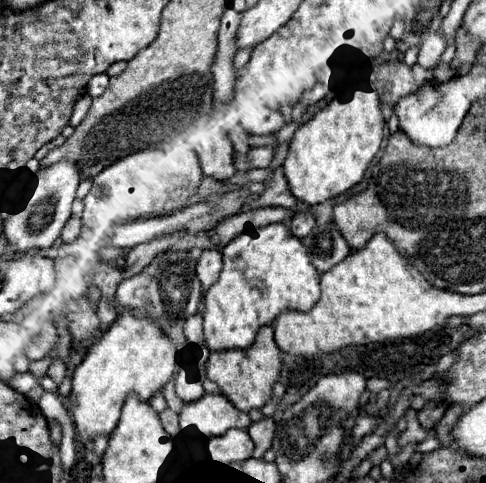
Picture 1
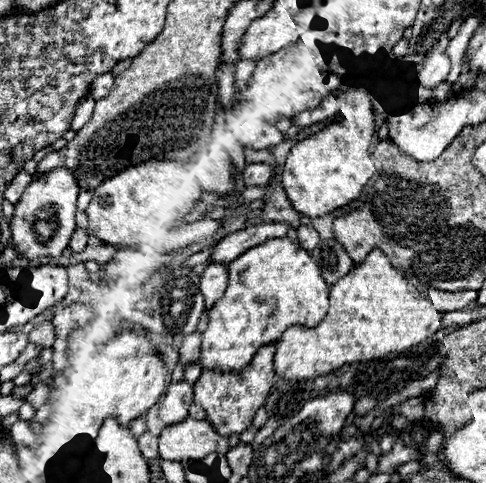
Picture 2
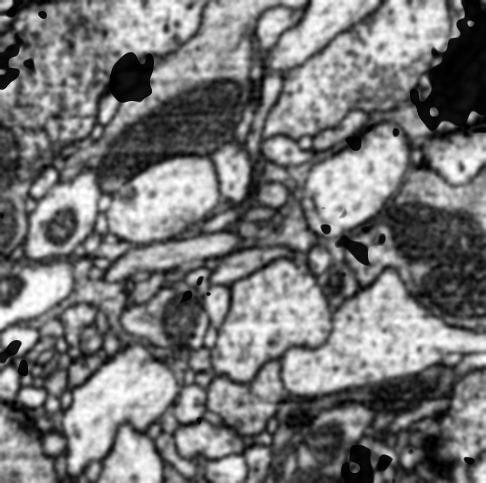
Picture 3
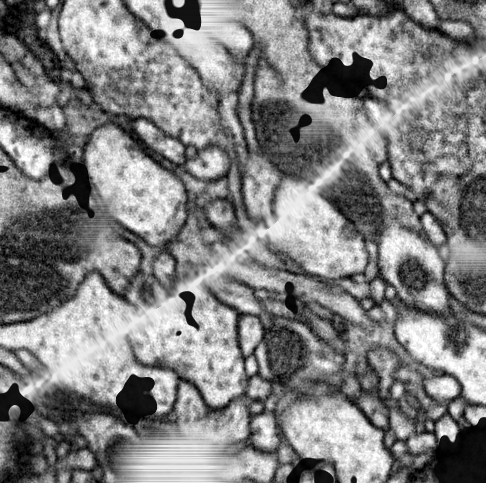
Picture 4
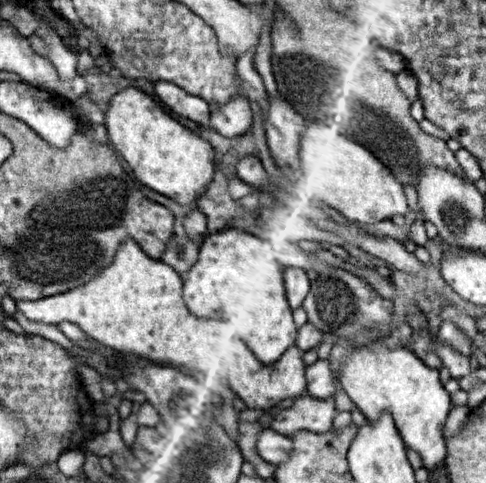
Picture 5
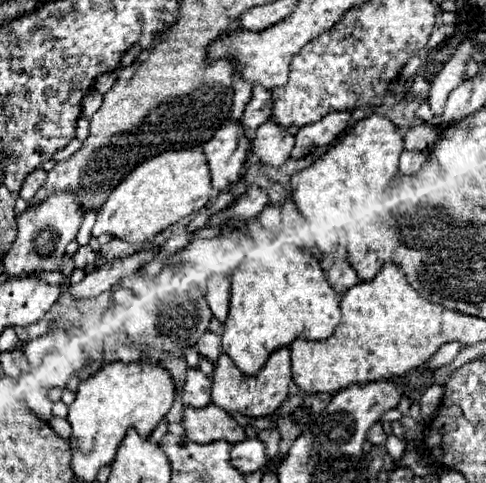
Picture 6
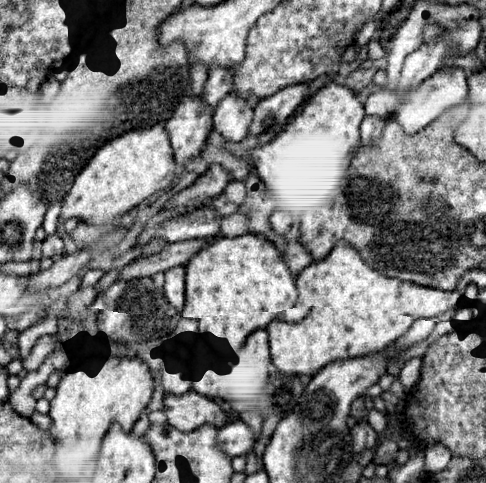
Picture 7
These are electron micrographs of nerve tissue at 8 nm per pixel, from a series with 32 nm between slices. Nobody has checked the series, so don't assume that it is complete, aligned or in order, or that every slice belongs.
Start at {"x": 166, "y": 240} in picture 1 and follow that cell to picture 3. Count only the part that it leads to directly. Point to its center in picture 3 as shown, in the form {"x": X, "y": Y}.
{"x": 143, "y": 291}

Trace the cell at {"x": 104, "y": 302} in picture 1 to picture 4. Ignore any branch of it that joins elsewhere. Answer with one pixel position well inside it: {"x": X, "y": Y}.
{"x": 351, "y": 387}

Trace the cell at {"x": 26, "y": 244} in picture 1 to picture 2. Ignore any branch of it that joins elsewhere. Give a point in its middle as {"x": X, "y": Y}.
{"x": 43, "y": 222}

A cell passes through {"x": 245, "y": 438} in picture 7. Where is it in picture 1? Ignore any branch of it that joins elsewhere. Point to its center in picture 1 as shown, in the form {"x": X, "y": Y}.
{"x": 236, "y": 446}

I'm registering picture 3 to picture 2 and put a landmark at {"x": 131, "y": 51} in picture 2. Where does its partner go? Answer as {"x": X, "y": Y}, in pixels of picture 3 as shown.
{"x": 161, "y": 50}

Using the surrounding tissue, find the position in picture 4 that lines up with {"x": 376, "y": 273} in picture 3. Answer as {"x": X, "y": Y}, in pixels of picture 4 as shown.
{"x": 106, "y": 277}

